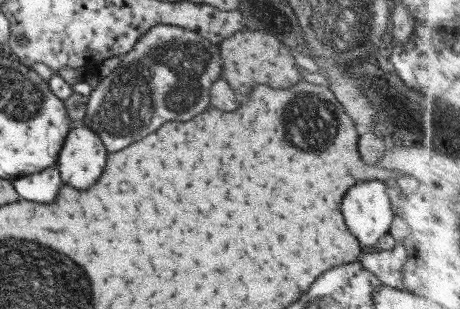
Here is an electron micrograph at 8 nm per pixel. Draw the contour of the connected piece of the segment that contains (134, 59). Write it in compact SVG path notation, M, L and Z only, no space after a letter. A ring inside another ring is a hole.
M156 25L145 32L127 53L120 55L119 65L109 74L111 85L99 85L93 89L88 96L85 117L72 123L72 126L89 126L102 139L106 150L113 153L131 145L133 141L139 141L167 121L187 121L209 107L209 88L222 75L219 55L217 44L201 37L196 31L179 26Z

